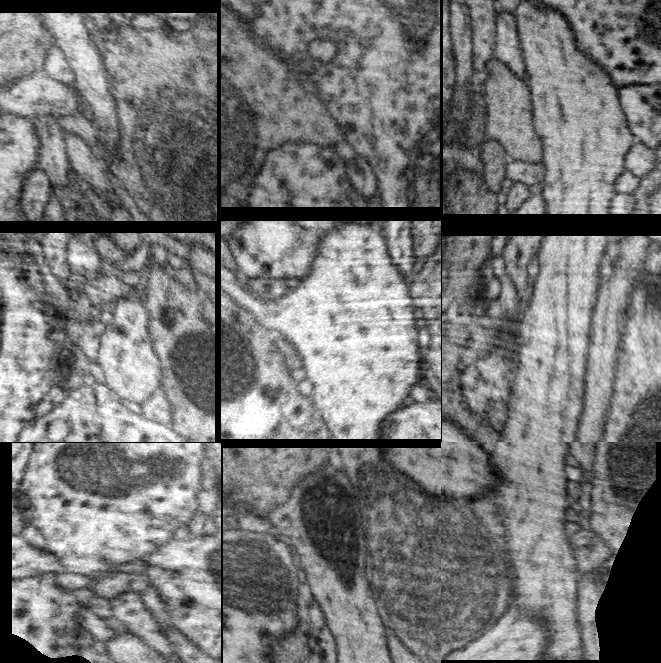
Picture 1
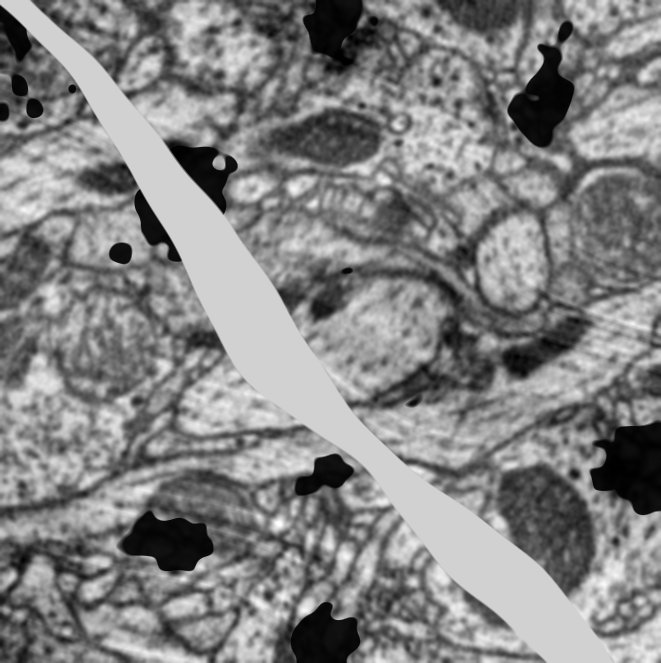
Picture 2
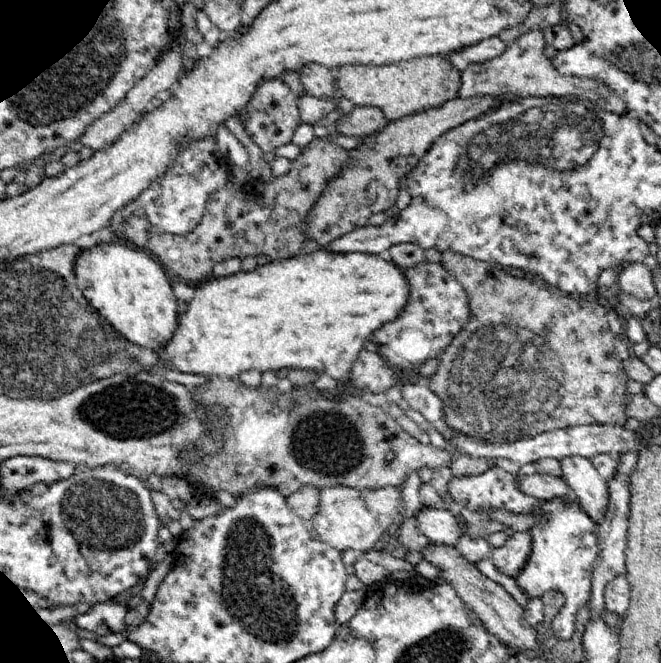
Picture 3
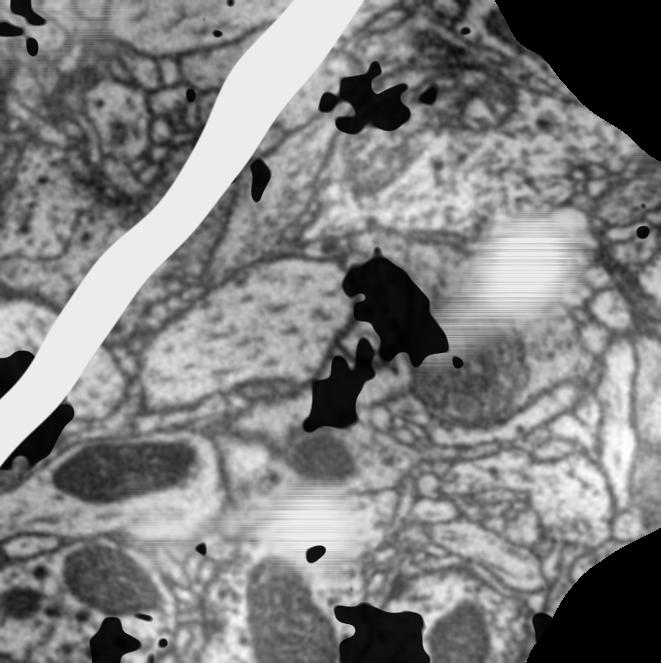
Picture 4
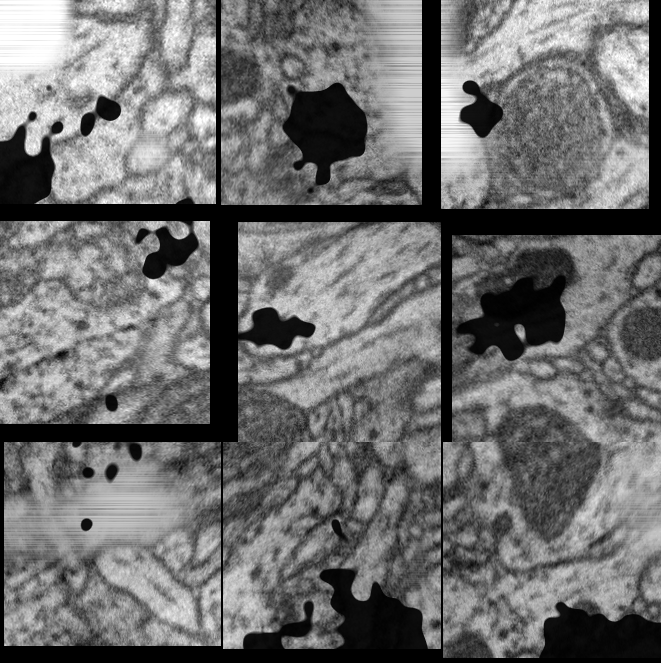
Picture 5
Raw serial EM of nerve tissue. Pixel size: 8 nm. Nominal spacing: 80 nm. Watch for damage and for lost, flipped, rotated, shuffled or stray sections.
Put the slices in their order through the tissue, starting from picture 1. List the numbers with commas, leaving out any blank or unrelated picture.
1, 3, 4, 5, 2

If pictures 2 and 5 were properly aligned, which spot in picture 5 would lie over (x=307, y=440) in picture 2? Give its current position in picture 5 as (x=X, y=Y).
(x=342, y=354)

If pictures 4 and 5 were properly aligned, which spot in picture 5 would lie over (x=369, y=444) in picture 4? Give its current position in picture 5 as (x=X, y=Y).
(x=366, y=407)

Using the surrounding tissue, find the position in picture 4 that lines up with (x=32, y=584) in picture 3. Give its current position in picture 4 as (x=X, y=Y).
(x=60, y=658)

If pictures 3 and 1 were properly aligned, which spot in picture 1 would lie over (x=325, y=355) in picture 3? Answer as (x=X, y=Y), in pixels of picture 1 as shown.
(x=297, y=320)

